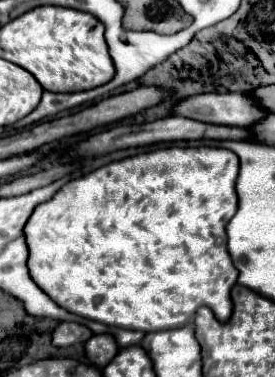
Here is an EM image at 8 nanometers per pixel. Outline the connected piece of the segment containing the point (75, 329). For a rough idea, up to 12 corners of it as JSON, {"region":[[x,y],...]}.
{"region":[[61,323],[53,331],[55,347],[85,343],[91,331],[79,323]]}

